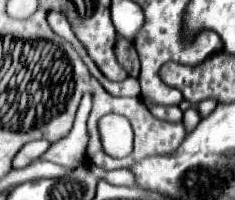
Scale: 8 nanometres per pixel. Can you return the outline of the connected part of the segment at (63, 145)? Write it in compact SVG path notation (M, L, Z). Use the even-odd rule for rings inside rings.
M86 94L81 99L71 132L65 138L61 138L55 144L51 144L51 148L41 156L43 160L55 162L55 164L65 166L65 168L71 168L71 170L77 168L77 164L83 164L87 160L85 158L89 139L87 119L91 108L92 98Z

